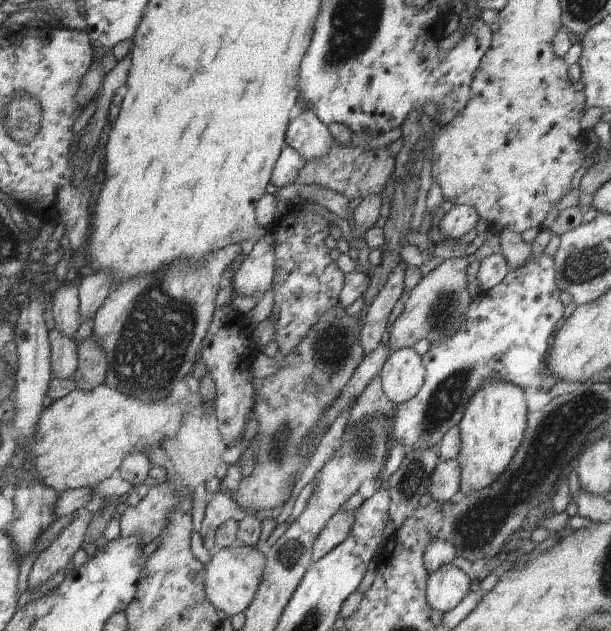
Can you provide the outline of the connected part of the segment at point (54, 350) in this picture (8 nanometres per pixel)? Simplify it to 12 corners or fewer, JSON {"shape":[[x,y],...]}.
{"shape":[[49,331],[53,377],[70,379],[78,367],[77,345]]}

